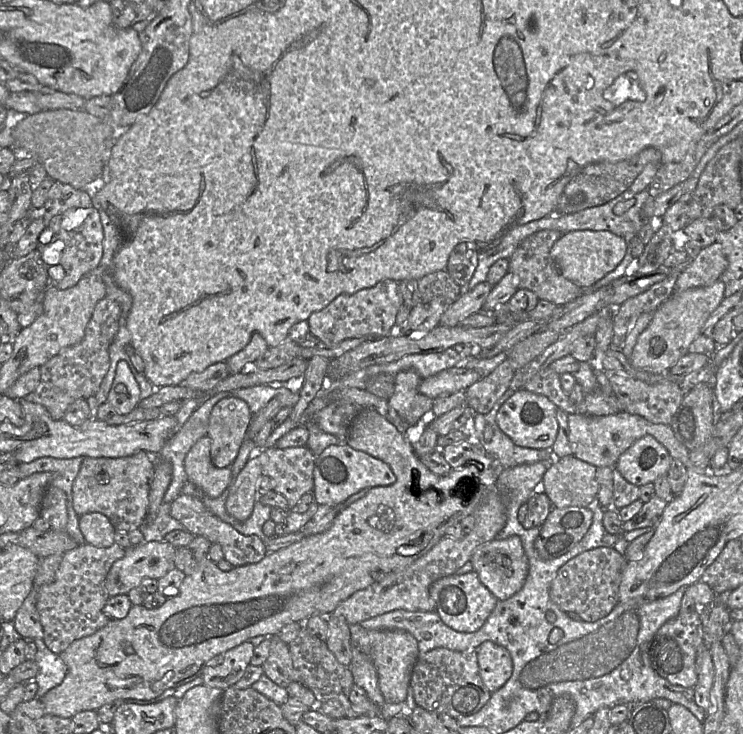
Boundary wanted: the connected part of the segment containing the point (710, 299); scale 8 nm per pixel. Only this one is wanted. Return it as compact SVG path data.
M719 279L707 287L674 292L659 306L647 328L640 334L629 362L636 369L669 373L678 360L689 353L689 346L700 334L711 313L725 298L725 285Z

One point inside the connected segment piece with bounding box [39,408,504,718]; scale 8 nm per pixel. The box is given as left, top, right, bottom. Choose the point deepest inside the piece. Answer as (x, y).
(149, 651)

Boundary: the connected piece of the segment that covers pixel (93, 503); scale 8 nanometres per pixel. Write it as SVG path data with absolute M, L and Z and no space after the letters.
M145 451L120 458L85 457L72 488L75 512L79 516L91 512L102 513L109 518L115 531L129 532L139 528L145 521L148 511L150 484L154 474L155 462L156 457Z

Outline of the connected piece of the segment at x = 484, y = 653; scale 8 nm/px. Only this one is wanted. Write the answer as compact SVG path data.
M491 641L482 643L476 649L479 672L487 689L494 693L511 677L513 661L509 651Z

